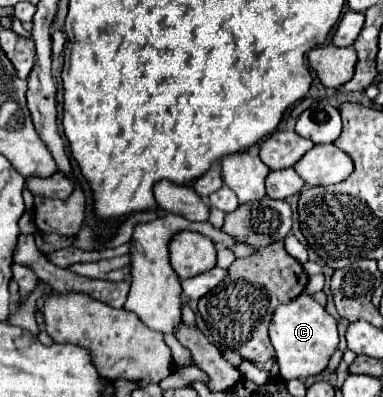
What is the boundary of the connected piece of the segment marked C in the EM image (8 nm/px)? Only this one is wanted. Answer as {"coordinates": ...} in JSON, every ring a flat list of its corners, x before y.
{"coordinates":[[298,295,294,301,280,305,274,311,270,323,270,341,276,349,276,359,280,365,280,373,285,381,291,379,304,380,318,375,326,369,330,357,338,349,338,331,336,319,310,295]]}

